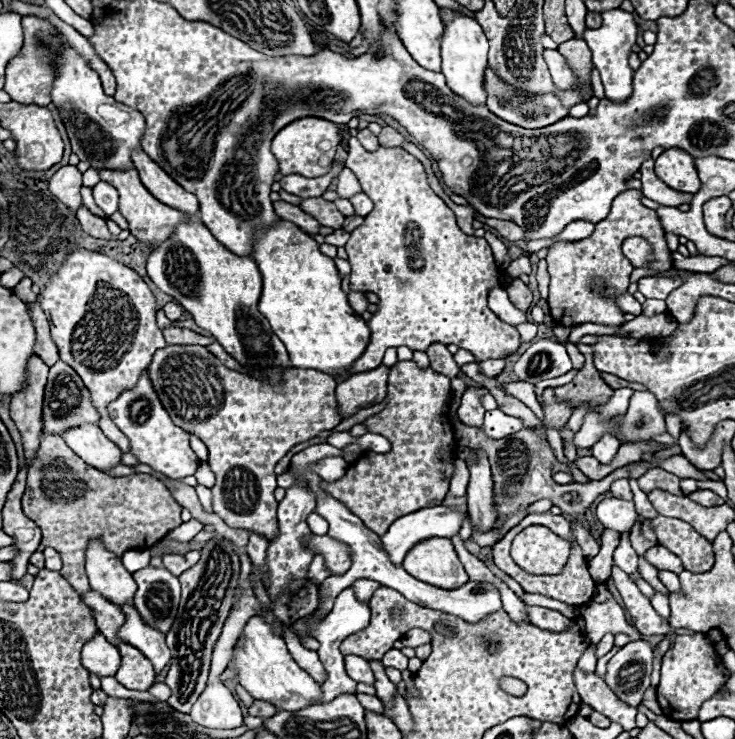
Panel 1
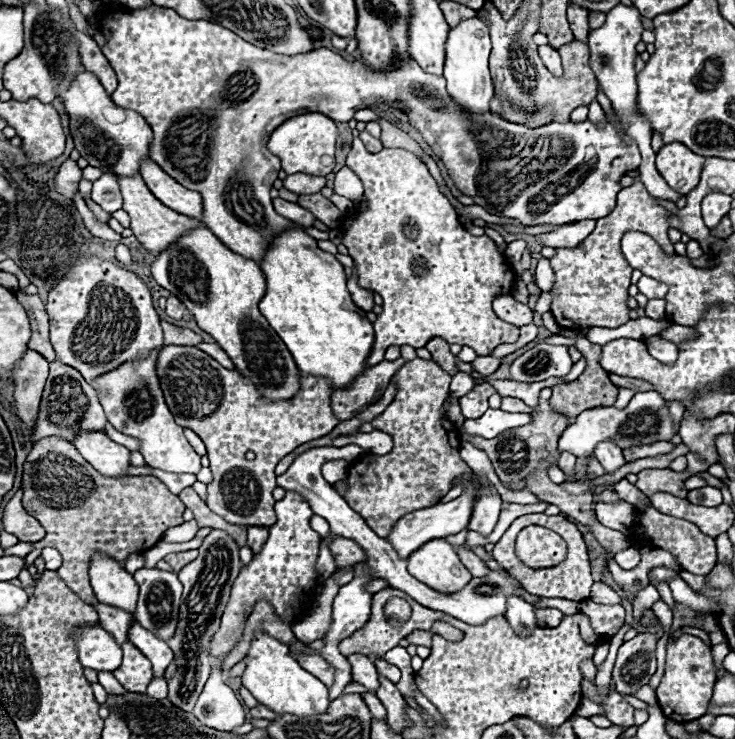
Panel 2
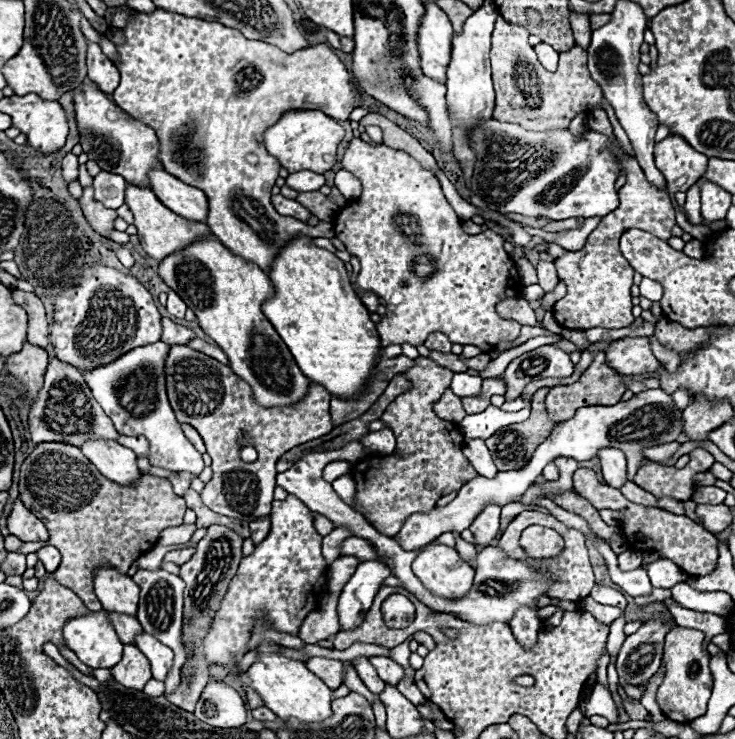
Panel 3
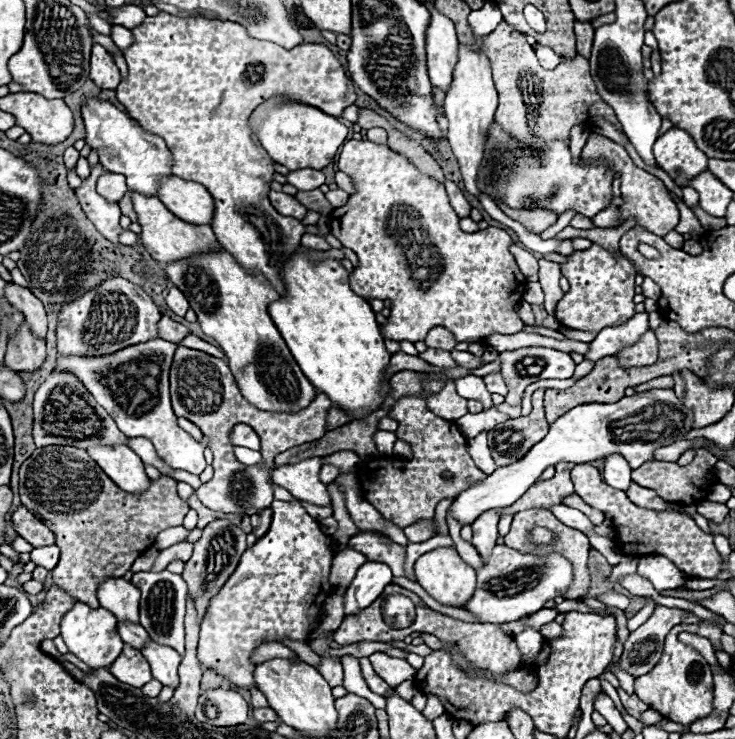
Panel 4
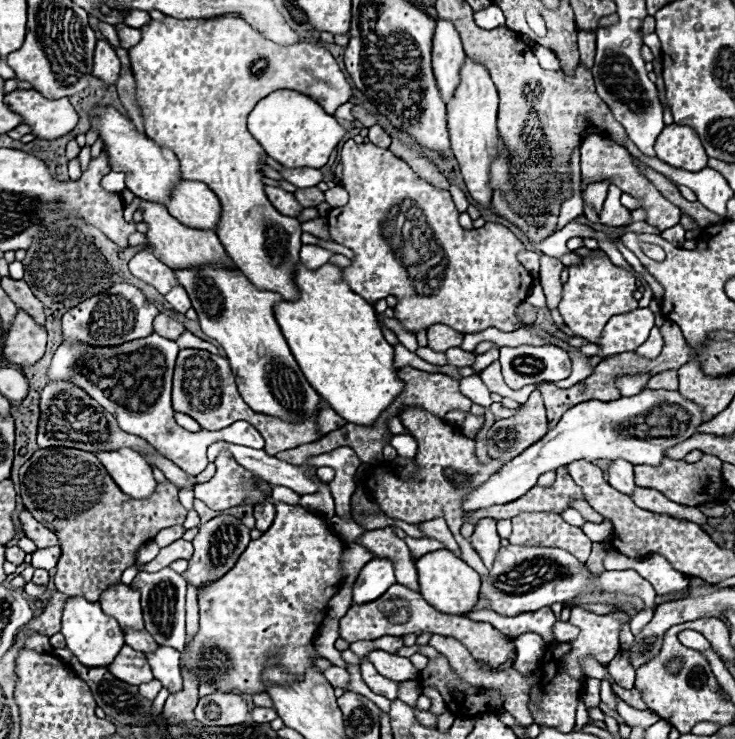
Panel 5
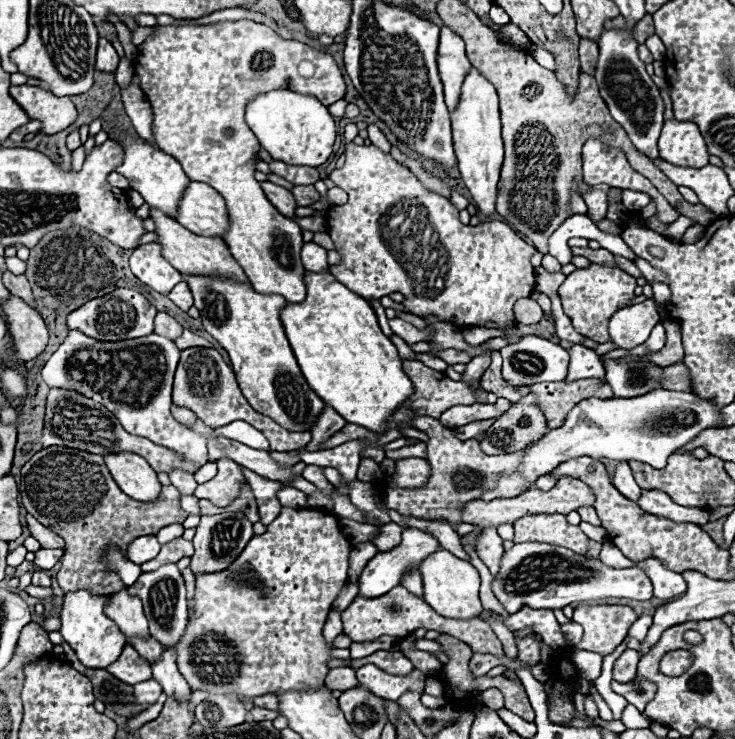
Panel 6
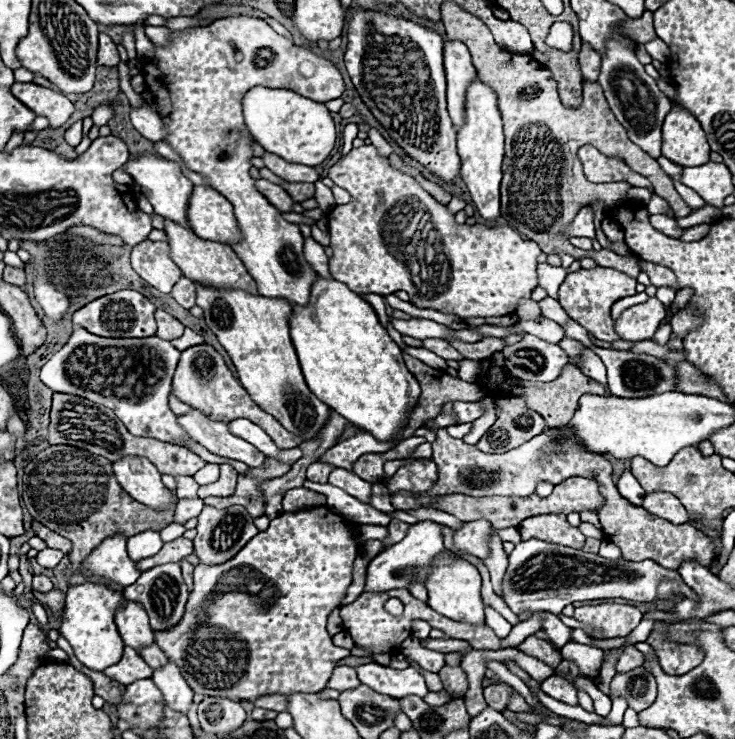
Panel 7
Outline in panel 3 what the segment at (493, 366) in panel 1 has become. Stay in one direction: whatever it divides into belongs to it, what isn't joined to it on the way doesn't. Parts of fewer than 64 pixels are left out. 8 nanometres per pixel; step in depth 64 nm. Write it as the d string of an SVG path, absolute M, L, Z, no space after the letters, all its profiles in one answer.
M478 354L478 356L474 356L470 360L464 360L464 362L466 362L468 368L478 370L478 372L484 372L488 368L488 364L490 364L490 356L488 354Z

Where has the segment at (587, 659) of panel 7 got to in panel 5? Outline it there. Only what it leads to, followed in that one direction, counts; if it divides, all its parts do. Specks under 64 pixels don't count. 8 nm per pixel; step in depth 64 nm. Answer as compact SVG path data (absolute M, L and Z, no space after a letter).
M584 658L584 660L582 660L582 666L584 666L584 672L586 672L586 676L588 676L588 678L608 680L610 684L614 684L614 682L612 682L612 678L610 678L610 674L606 672L606 668L604 668L604 666L600 666L594 658Z

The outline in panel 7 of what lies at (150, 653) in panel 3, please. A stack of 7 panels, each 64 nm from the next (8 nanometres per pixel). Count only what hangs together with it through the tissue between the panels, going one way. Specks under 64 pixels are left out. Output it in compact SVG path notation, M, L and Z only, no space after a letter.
M168 662L164 668L154 670L152 680L156 682L156 686L162 690L166 704L178 712L188 712L188 706L192 704L192 696L194 692L190 690L190 686L186 684L186 680L182 678L180 670L176 668L176 664Z

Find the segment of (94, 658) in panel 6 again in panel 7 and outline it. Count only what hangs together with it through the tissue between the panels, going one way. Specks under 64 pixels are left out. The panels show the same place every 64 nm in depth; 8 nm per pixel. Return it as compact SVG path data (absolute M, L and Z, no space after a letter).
M92 582L72 586L66 592L66 606L62 614L60 634L70 642L76 658L90 670L104 670L122 658L124 642L114 624L114 612L118 610L120 600L122 592L114 592L106 586Z

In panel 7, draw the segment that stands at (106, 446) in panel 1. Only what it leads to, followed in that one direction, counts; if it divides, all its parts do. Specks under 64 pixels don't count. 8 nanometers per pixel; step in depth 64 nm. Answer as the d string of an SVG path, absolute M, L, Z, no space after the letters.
M124 456L112 462L118 484L138 502L150 508L166 508L172 502L170 490L162 484L156 466L142 456Z

